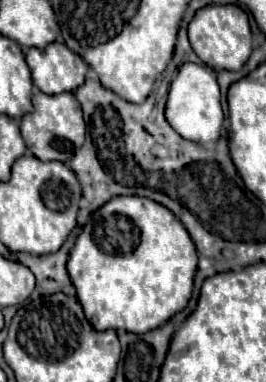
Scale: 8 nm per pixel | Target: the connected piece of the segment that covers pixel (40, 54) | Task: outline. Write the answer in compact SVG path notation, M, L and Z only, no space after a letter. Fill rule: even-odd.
M54 42L48 44L46 48L30 48L26 52L26 64L32 72L32 82L34 86L38 86L44 94L60 94L60 92L74 92L76 88L80 88L86 80L86 72L88 72L88 64L74 52L70 52L66 48L66 44Z

